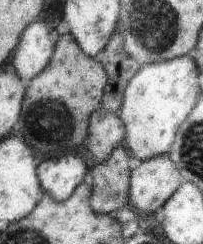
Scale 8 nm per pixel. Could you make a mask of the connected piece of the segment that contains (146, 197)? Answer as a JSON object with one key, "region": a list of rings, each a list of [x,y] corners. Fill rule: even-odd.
{"region":[[[167,155],[137,162],[131,176],[131,203],[137,212],[155,211],[181,187],[177,165]]]}

